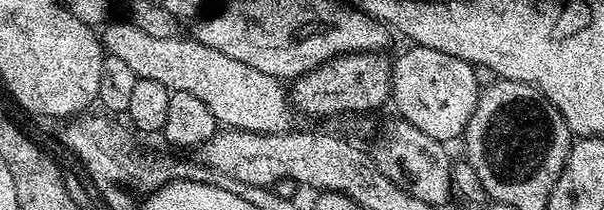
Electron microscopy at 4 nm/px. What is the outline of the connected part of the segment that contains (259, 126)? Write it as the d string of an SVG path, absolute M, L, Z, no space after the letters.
M125 25L104 26L100 34L100 42L104 52L115 59L123 59L131 71L135 71L137 78L155 80L161 83L170 93L186 93L195 95L207 106L207 111L216 119L218 126L225 129L242 129L245 133L288 133L294 128L294 110L291 108L289 94L282 78L263 75L263 71L255 71L255 67L247 67L247 63L239 63L239 59L231 59L213 47L203 47L198 41L186 39L181 35L171 39L155 39L146 35L144 31Z

